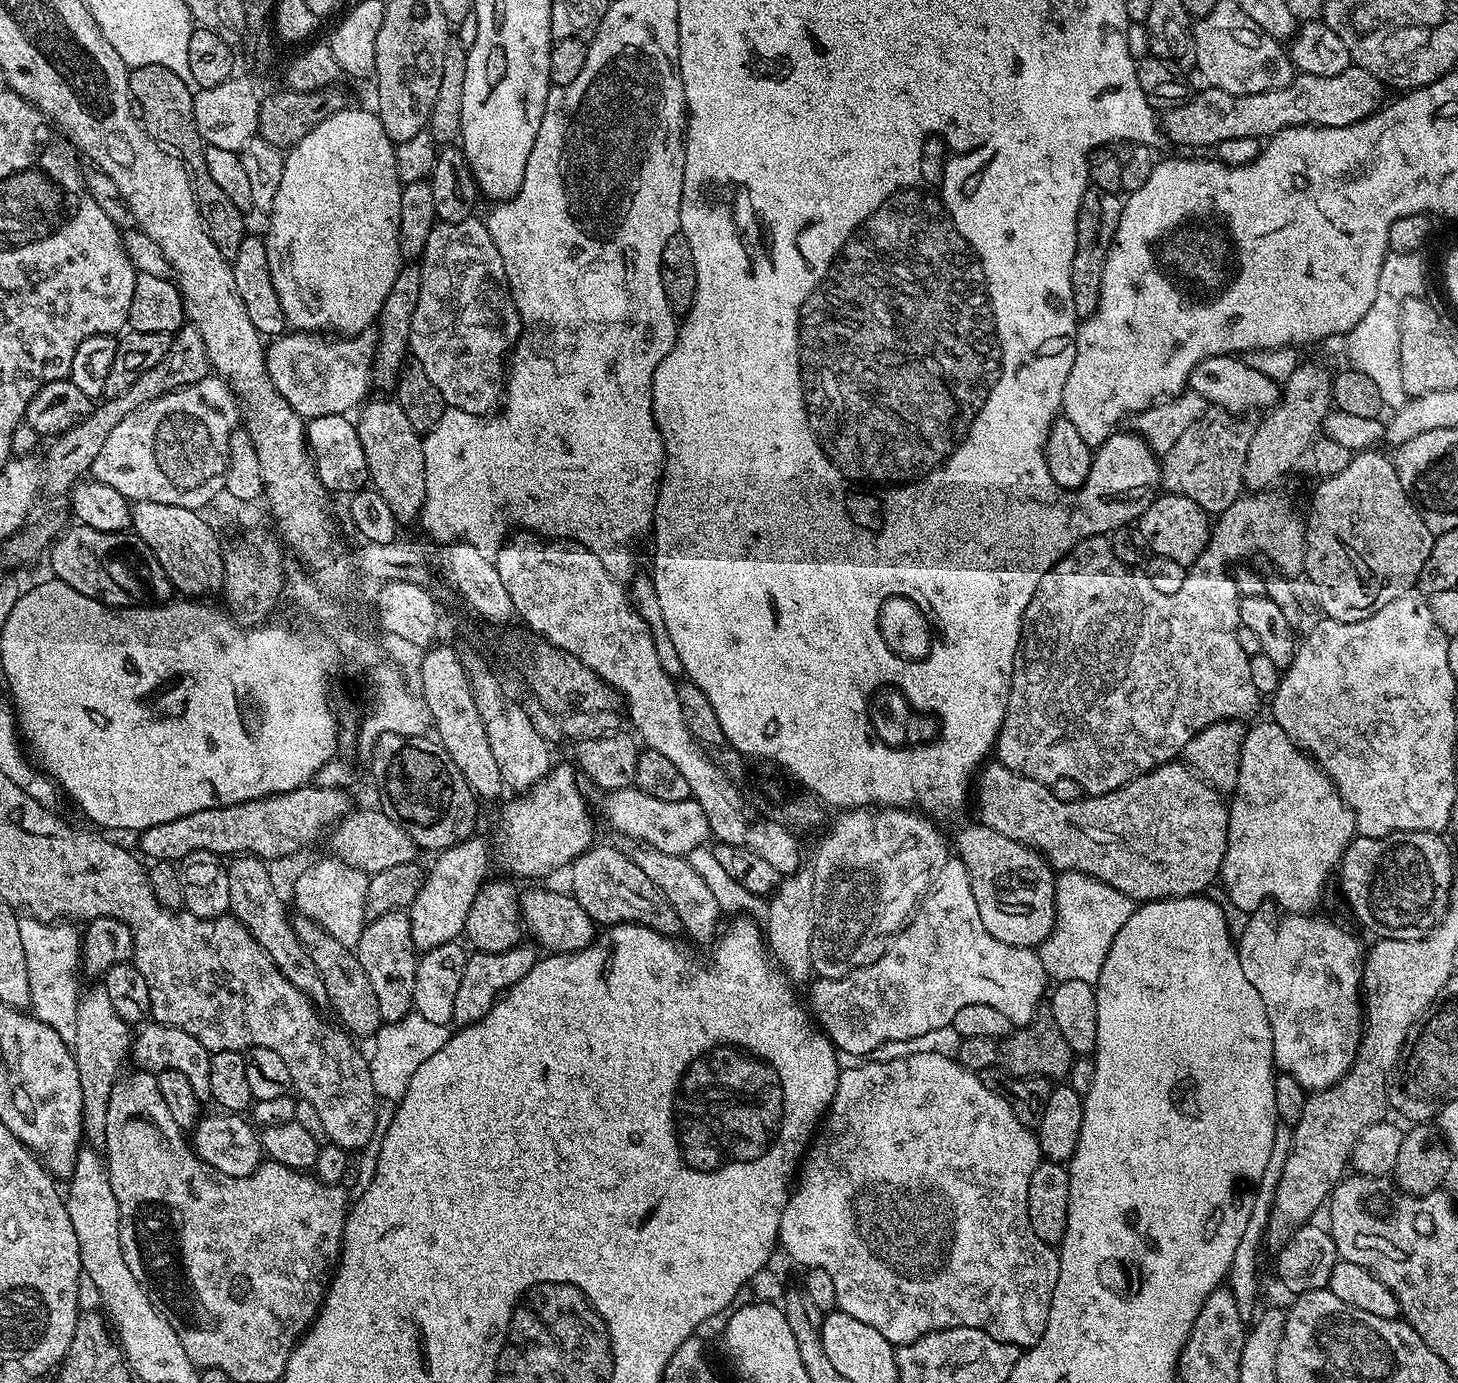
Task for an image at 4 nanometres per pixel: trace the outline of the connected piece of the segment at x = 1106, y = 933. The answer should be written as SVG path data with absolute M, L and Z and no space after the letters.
M1081 872L1056 876L1056 925L1052 935L1039 945L1038 955L1049 981L1077 980L1095 986L1102 974L1102 962L1126 918L1134 914L1137 901L1118 898L1105 884Z

